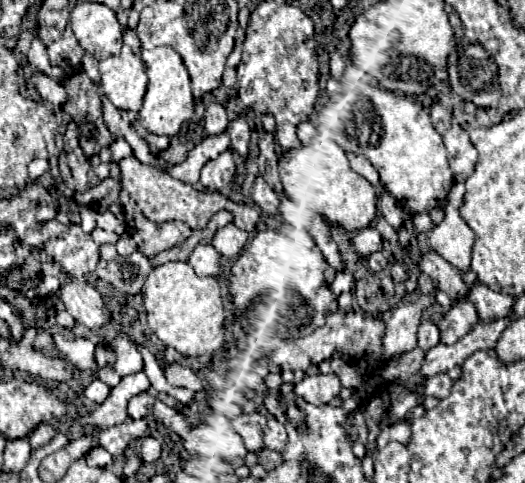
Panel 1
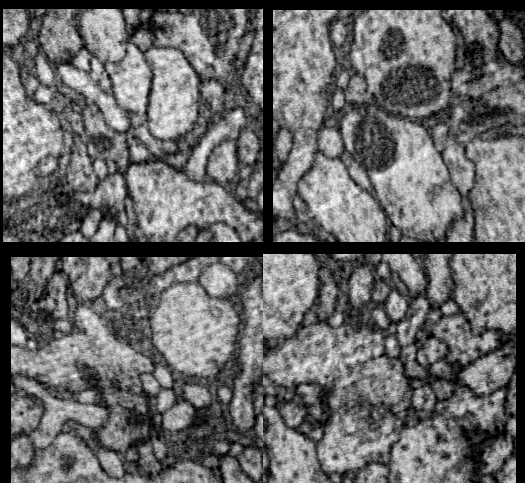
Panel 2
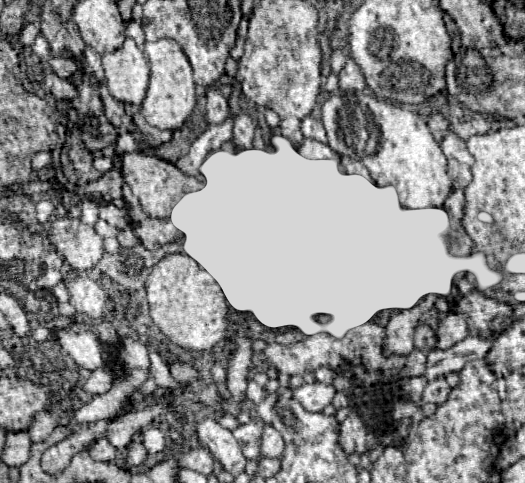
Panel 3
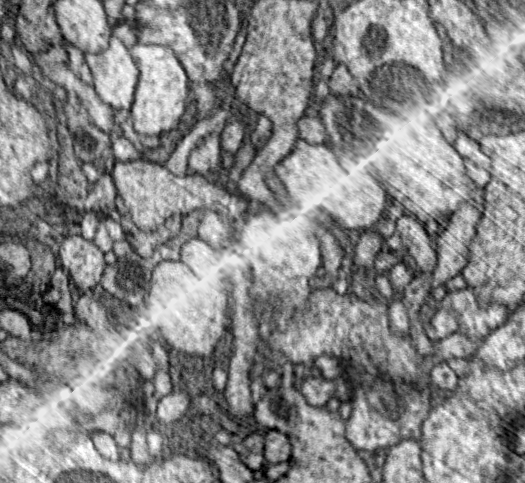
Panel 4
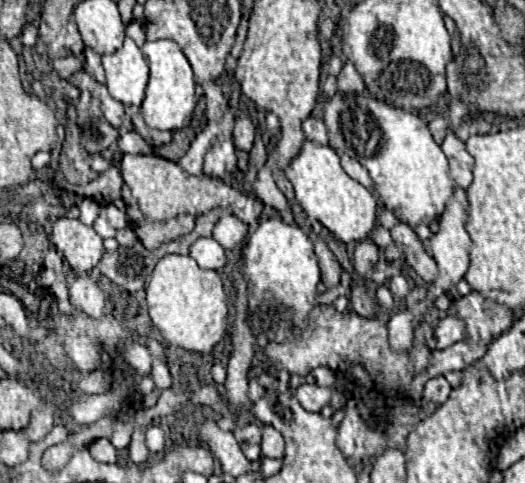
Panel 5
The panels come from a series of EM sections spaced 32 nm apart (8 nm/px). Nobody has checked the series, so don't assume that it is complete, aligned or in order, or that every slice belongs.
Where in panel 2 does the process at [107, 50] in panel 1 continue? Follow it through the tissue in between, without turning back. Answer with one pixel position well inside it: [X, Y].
[105, 35]

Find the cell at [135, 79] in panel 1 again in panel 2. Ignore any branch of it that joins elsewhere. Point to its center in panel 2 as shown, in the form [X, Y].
[131, 79]

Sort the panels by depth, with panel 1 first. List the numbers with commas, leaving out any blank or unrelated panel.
1, 3, 5, 4, 2

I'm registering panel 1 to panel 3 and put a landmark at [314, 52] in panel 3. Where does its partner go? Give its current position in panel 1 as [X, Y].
[311, 59]

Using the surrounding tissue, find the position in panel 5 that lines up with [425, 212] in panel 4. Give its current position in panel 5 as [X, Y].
[415, 218]

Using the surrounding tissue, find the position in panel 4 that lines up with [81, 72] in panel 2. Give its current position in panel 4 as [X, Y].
[60, 63]

